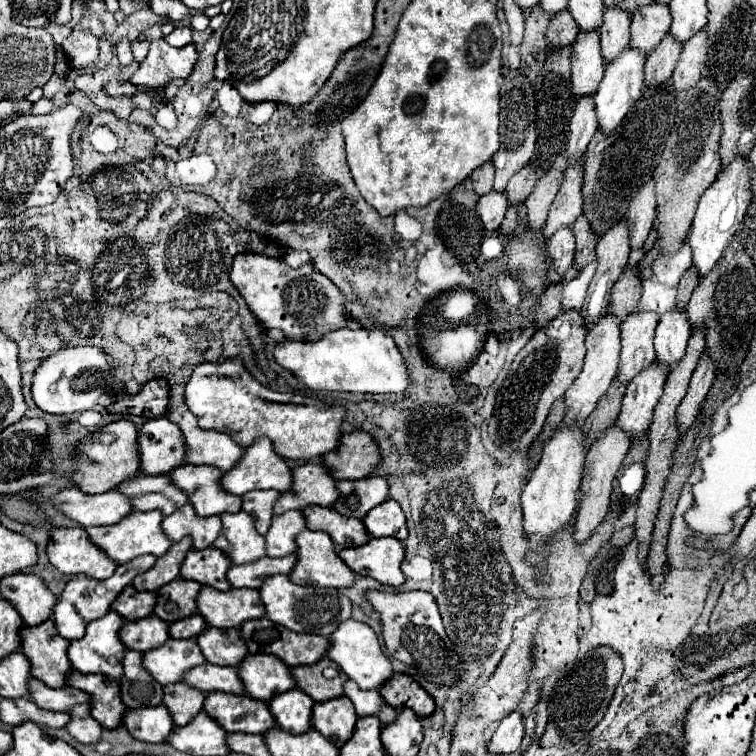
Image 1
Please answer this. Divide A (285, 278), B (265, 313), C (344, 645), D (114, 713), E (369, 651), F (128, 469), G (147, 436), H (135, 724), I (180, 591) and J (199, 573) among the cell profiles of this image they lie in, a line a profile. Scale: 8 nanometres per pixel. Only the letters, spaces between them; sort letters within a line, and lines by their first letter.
A B
C E
D
F
G
H
I
J

